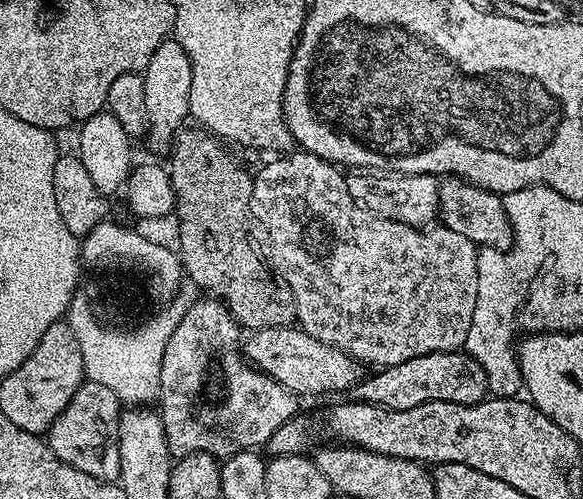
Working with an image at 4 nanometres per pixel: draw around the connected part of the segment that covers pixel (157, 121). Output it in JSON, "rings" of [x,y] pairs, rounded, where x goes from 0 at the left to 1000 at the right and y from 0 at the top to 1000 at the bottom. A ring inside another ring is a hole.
{"rings":[[[298,76],[280,80],[264,100],[264,116],[249,132],[245,146],[250,180],[250,220],[254,222],[254,263],[250,283],[268,305],[286,307],[295,295],[302,267],[317,255],[326,226],[326,164],[329,162],[329,126]]]}

